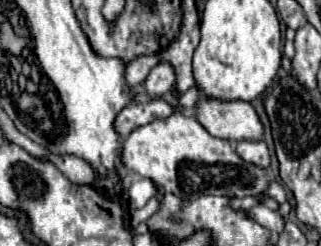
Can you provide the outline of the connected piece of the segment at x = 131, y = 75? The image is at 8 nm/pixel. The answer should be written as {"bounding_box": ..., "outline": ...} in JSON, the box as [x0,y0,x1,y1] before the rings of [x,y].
{"bounding_box":[125,54,159,86],"outline":[[[147,54],[141,58],[135,58],[127,64],[125,70],[125,80],[129,82],[129,86],[137,86],[141,82],[145,82],[147,74],[151,72],[151,68],[159,62],[159,54]]]}

